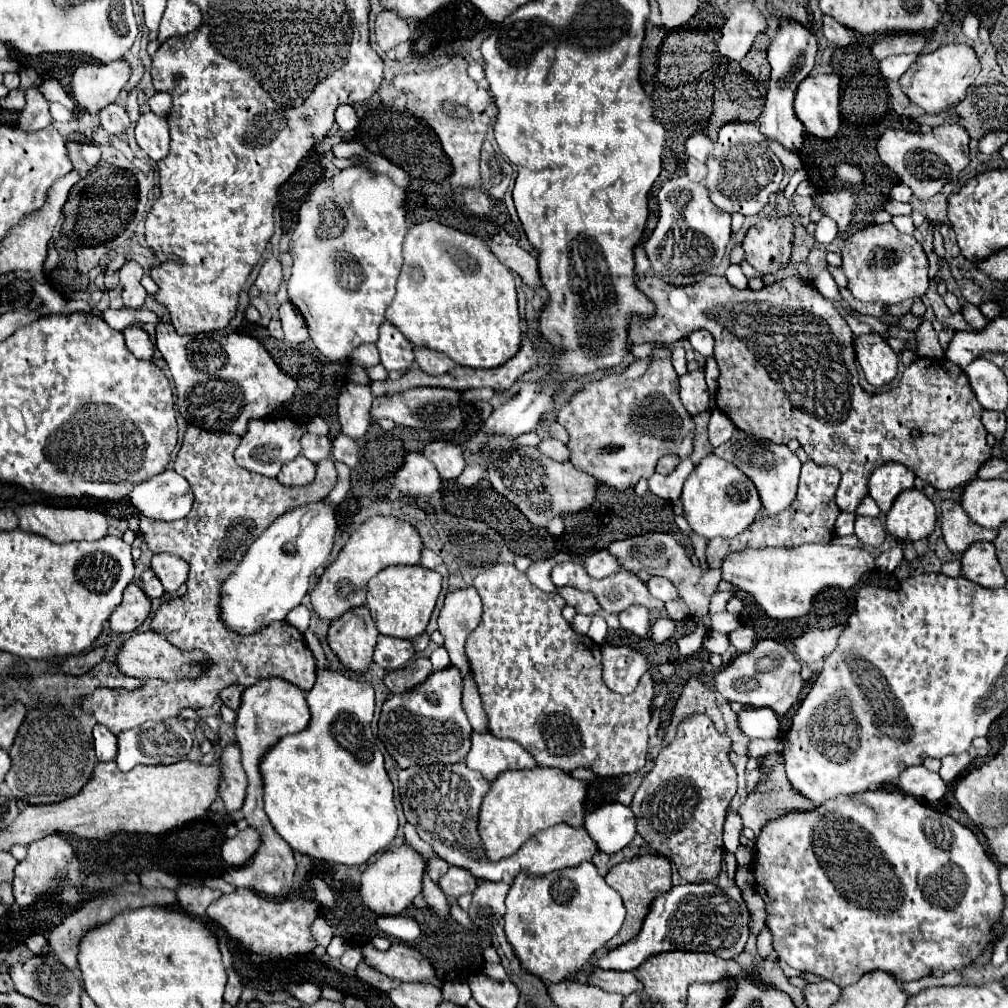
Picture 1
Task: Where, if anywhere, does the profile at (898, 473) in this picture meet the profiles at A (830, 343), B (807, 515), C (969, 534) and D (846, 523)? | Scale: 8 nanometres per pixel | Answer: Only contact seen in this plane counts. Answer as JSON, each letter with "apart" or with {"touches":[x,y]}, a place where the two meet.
{"A":{"touches":[884,464]},"B":"apart","C":"apart","D":"apart"}

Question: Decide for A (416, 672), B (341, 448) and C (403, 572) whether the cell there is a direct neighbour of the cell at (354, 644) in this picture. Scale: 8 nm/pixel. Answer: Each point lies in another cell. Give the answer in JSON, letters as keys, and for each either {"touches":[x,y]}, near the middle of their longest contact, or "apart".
{"A":"apart","B":"apart","C":{"touches":[372,618]}}

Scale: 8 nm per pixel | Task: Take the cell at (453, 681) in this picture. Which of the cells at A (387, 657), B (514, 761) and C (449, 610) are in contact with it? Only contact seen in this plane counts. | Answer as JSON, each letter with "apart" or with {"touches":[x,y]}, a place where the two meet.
{"A":"apart","B":{"touches":[470,745]},"C":{"touches":[458,669]}}

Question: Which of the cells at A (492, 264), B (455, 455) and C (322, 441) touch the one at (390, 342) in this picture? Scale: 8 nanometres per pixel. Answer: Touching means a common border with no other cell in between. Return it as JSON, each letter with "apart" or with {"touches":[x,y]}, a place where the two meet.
{"A":{"touches":[400,331]},"B":"apart","C":"apart"}

